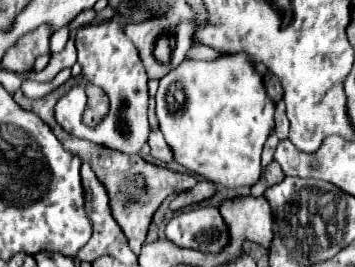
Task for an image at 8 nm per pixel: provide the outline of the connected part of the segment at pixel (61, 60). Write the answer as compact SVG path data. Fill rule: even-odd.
M70 38L68 44L66 44L66 48L64 48L62 52L52 54L48 66L46 66L42 72L32 70L32 72L28 74L28 78L32 78L32 80L42 80L42 82L44 82L44 80L52 80L62 68L72 68L74 62L76 62L76 48L74 48L74 38Z

